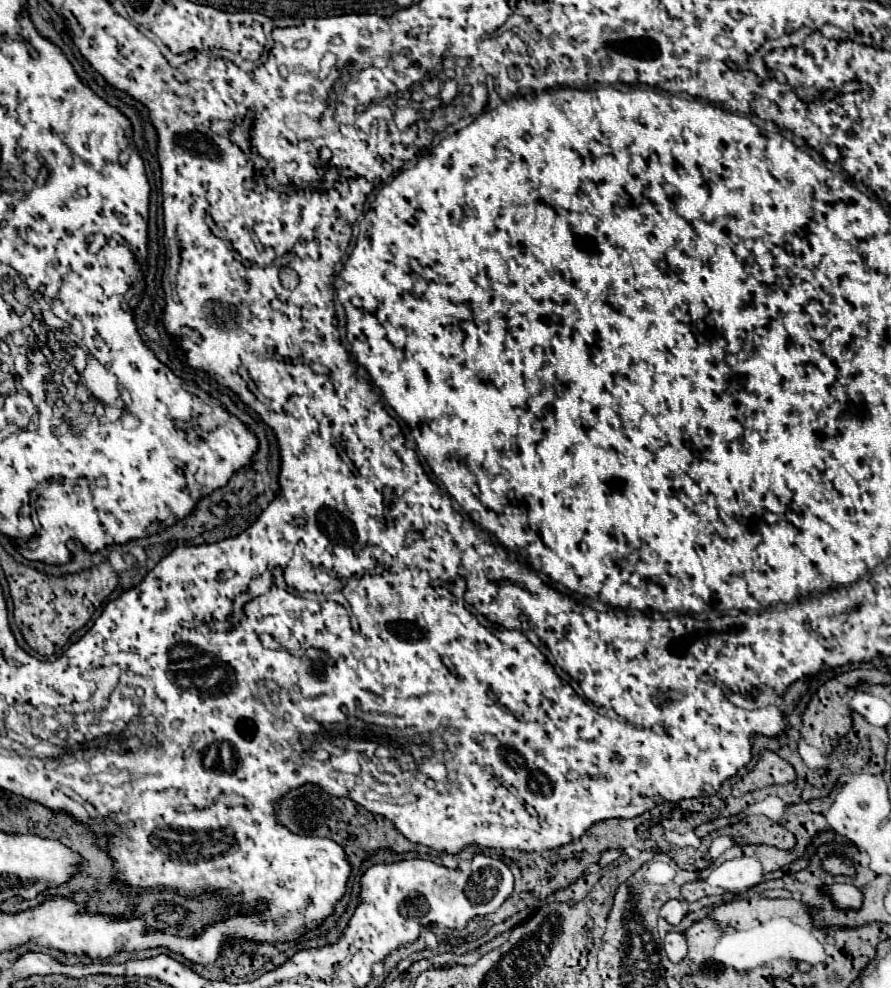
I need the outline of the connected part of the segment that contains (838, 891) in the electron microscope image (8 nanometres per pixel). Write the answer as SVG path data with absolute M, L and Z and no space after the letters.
M834 884L834 886L826 886L824 890L832 896L836 906L842 908L842 910L846 910L846 908L860 908L860 904L862 904L862 892L856 886Z

